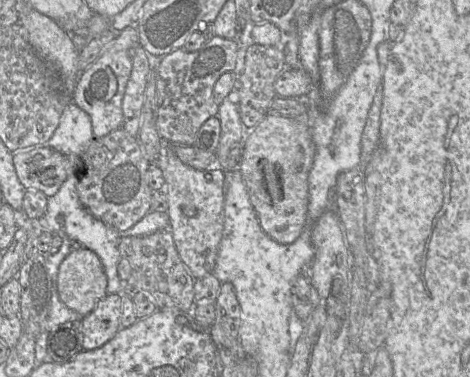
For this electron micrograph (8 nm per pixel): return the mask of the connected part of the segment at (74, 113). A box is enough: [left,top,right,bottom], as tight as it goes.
[47,103,94,160]

